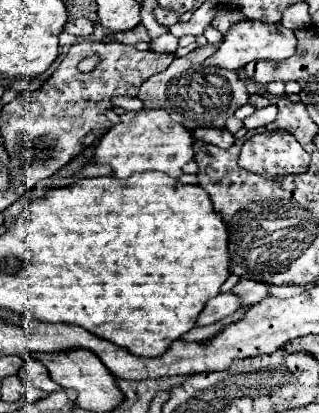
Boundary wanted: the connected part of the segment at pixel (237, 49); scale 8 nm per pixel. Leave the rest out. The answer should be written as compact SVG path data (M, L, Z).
M240 22L230 28L230 32L224 36L220 48L214 56L206 60L210 66L220 66L226 70L238 70L244 64L252 60L286 60L296 52L296 36L292 30L284 28L282 24L266 24L266 22Z

